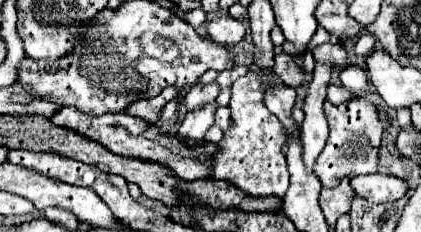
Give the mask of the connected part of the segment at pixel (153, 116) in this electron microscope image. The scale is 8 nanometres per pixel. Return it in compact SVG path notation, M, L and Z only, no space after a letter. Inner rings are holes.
M148 98L148 100L142 100L142 102L134 102L126 112L132 114L132 116L140 116L144 120L150 120L150 122L158 122L160 118L160 106L156 106L156 102L160 102L162 98Z

